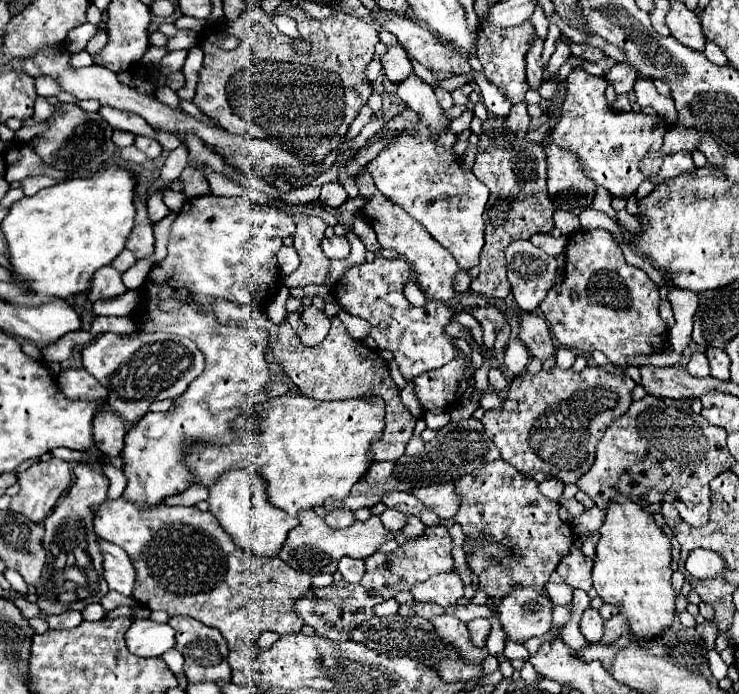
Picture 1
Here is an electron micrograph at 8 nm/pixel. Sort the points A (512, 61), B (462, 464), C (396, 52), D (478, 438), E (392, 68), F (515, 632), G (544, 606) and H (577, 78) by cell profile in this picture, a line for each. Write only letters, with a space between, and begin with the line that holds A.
A
B D
C E
F G
H

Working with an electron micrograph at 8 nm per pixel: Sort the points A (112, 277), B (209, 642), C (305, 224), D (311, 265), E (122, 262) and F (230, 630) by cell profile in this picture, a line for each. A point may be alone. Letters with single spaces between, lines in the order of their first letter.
A
B
C D
E
F

